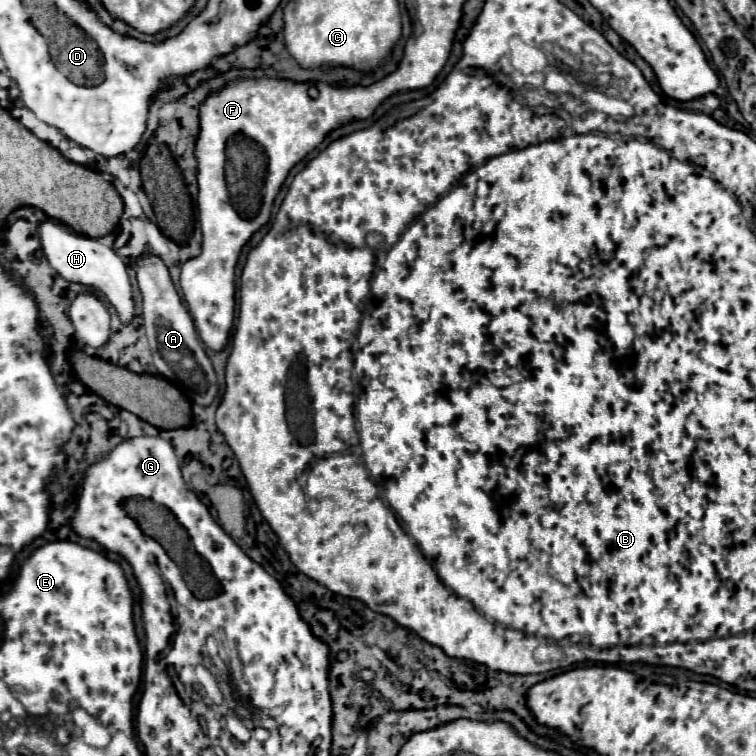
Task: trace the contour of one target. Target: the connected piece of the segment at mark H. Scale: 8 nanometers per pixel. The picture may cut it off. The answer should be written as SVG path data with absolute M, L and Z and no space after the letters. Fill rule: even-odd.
M56 219L42 221L38 227L38 235L40 235L40 243L42 243L42 251L46 259L66 281L82 283L86 287L100 291L116 307L124 323L134 319L134 299L132 299L130 277L126 273L124 261L110 247L102 245L98 239L74 233L70 227L66 227L64 223Z

